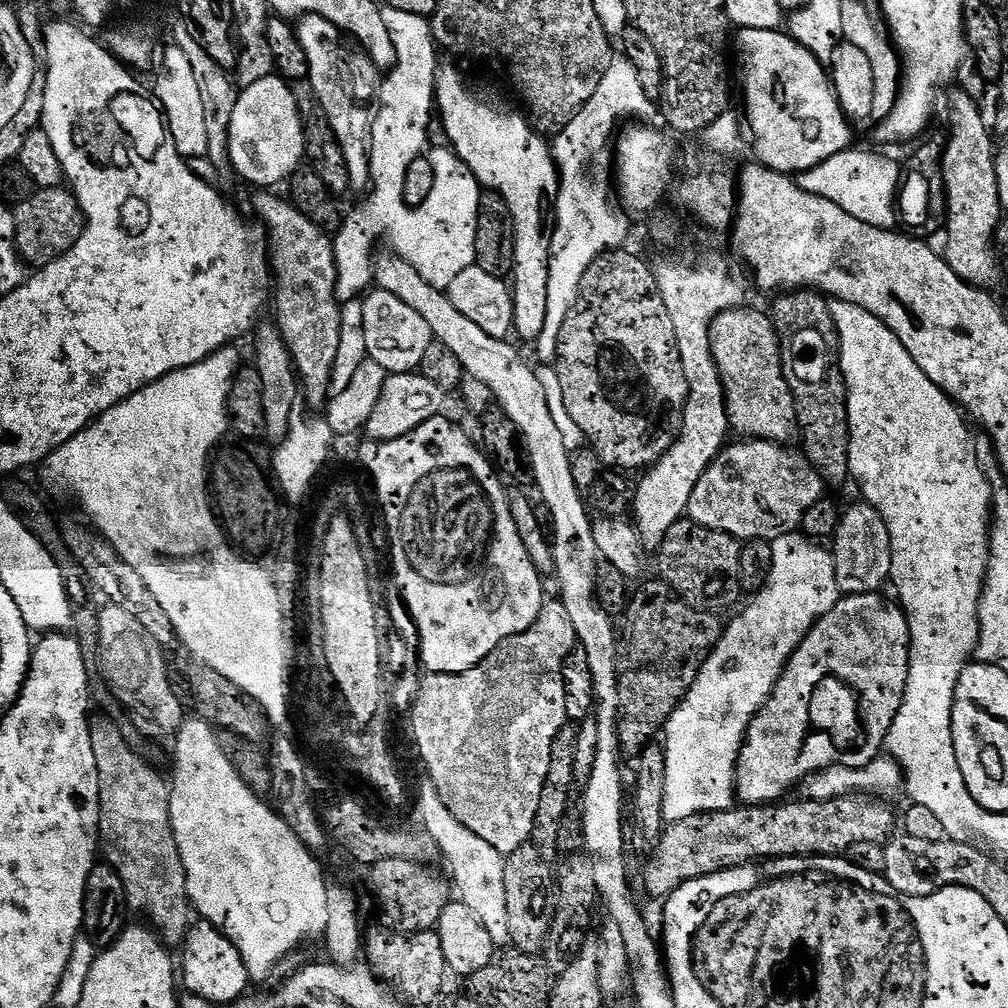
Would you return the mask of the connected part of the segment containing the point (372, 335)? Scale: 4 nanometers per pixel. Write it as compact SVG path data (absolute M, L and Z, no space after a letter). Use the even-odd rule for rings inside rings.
M369 291L363 297L363 302L368 359L378 362L378 366L382 366L390 374L415 373L422 362L422 354L426 354L426 346L430 346L434 339L422 314L418 314L418 310L406 306L402 298L394 298L394 294L389 292Z

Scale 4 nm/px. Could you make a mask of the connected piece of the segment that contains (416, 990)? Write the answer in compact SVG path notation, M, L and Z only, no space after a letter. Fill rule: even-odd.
M413 931L412 936L391 936L388 932L372 932L366 936L366 960L385 985L394 989L401 1001L428 1004L444 984L446 965L439 931Z

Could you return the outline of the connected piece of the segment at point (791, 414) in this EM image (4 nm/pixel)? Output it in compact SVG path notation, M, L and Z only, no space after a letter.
M749 306L731 308L712 319L710 342L714 362L718 366L718 374L722 378L724 397L728 407L728 422L733 433L740 438L755 438L770 440L773 444L791 445L792 439L797 439L798 425L796 422L796 407L790 386L784 377L782 354L780 353L780 336L767 311L755 312Z

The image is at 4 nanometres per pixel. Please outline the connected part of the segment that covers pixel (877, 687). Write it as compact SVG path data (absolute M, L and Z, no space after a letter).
M875 592L858 594L857 596L844 596L824 617L817 622L806 634L806 638L794 650L788 659L788 665L782 670L778 682L774 686L772 696L760 708L759 714L754 717L744 735L744 745L740 747L740 757L736 763L736 794L739 803L744 806L775 805L783 801L792 787L803 785L804 781L815 772L823 768L833 768L841 764L847 768L861 768L881 755L884 748L884 739L888 737L890 726L902 706L902 698L908 681L908 667L910 666L910 630L908 620L904 617L904 609L899 603L883 600L883 595Z

